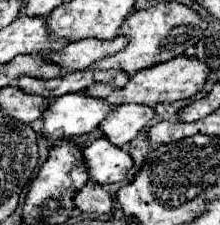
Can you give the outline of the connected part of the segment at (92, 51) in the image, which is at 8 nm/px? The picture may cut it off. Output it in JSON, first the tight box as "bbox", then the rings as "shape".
{"bbox":[40,35,128,71],"shape":[[[118,35],[110,41],[102,41],[102,39],[78,39],[68,43],[68,47],[60,49],[60,51],[46,51],[40,53],[44,59],[58,63],[64,69],[72,69],[72,71],[82,71],[88,69],[92,63],[118,53],[122,47],[128,45],[128,37]]]}

